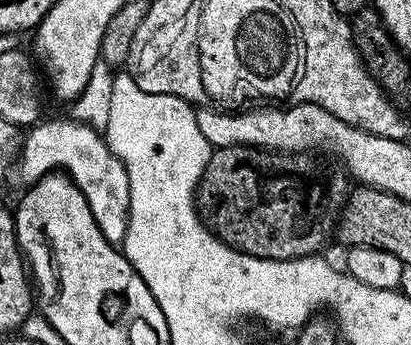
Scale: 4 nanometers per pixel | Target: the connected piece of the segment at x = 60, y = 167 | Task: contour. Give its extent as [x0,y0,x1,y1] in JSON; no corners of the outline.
[17,117,129,244]

